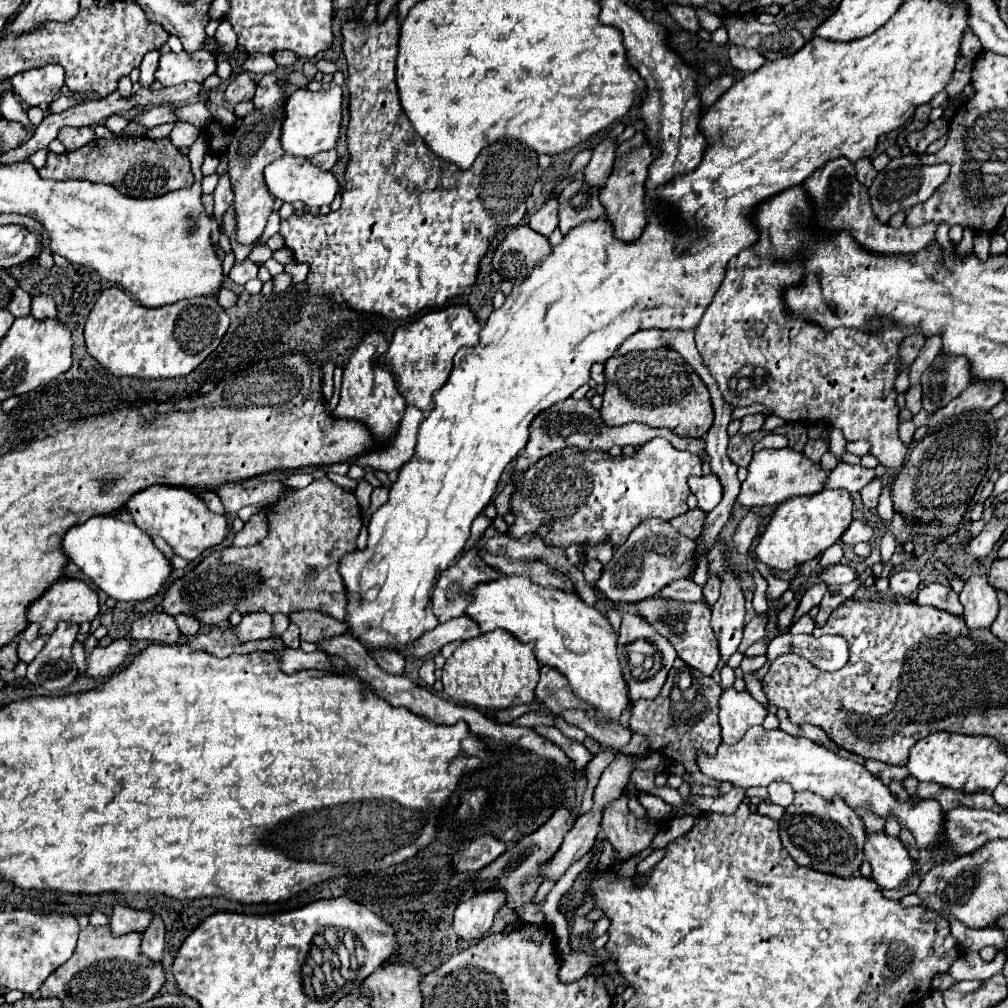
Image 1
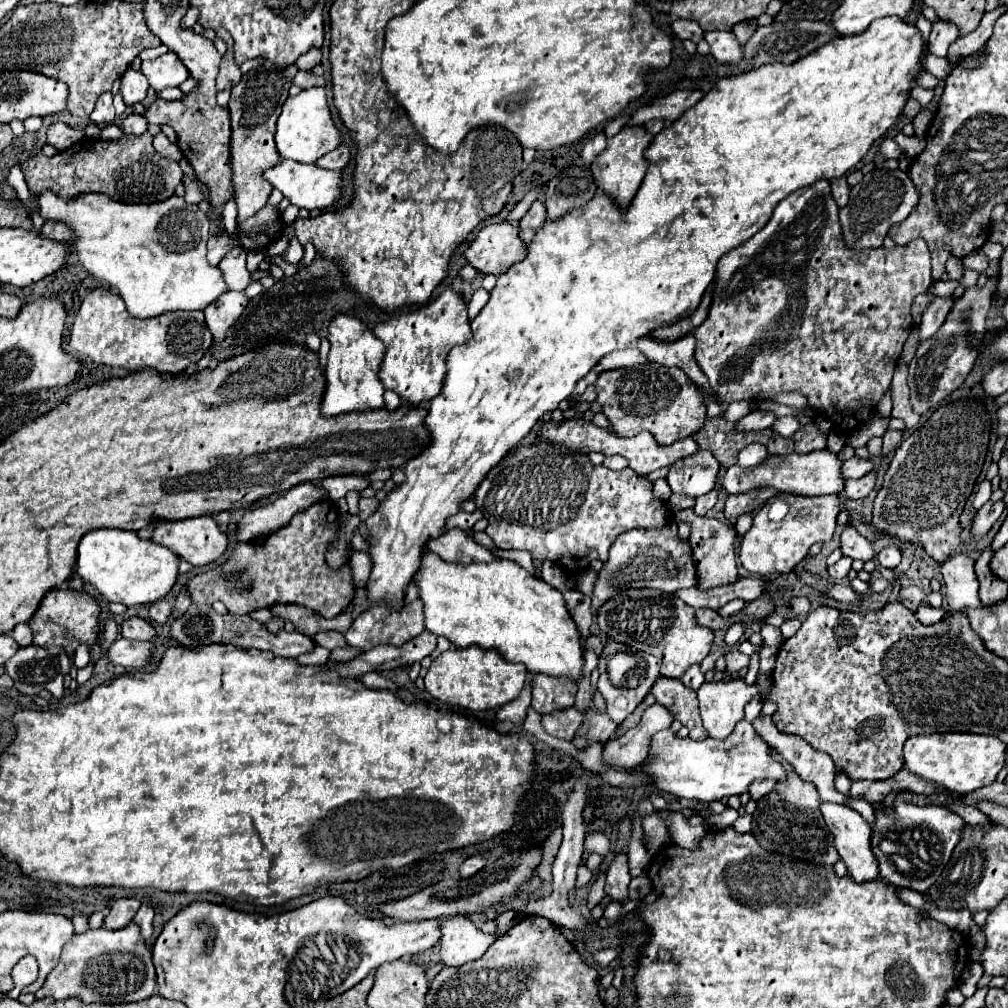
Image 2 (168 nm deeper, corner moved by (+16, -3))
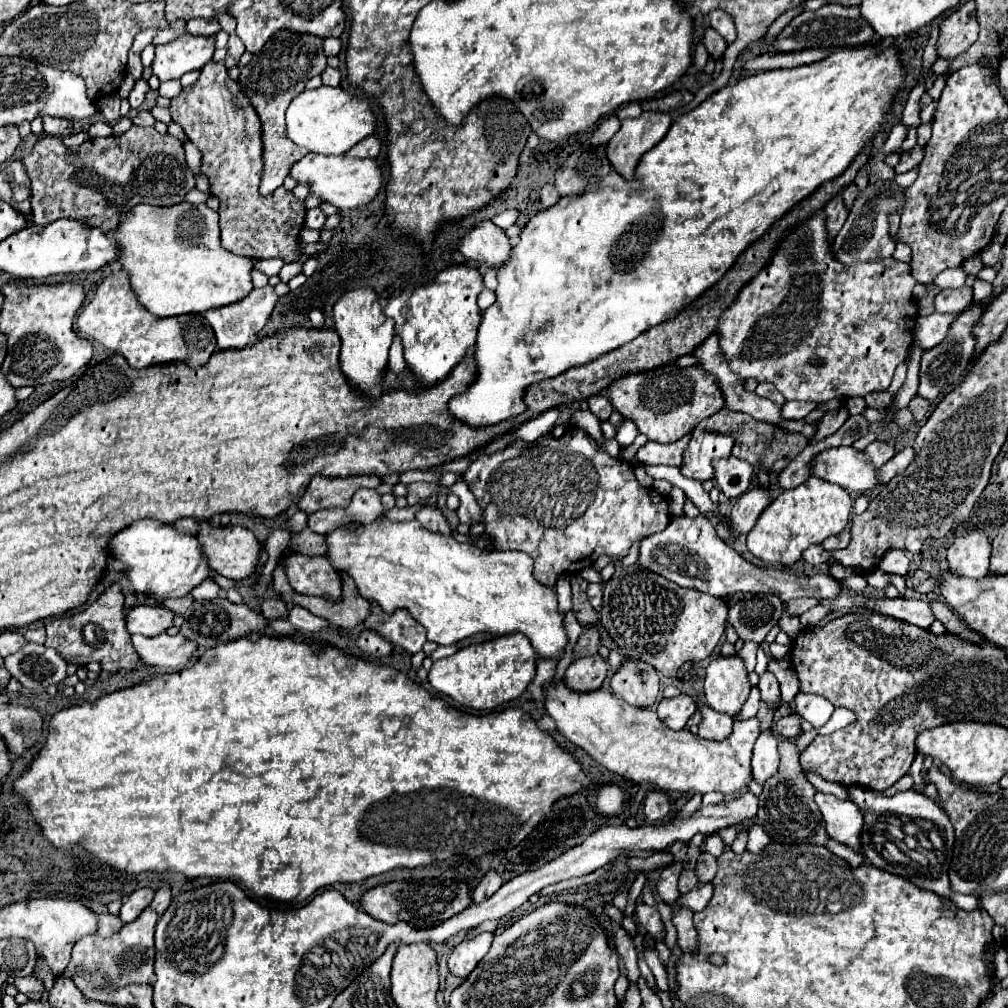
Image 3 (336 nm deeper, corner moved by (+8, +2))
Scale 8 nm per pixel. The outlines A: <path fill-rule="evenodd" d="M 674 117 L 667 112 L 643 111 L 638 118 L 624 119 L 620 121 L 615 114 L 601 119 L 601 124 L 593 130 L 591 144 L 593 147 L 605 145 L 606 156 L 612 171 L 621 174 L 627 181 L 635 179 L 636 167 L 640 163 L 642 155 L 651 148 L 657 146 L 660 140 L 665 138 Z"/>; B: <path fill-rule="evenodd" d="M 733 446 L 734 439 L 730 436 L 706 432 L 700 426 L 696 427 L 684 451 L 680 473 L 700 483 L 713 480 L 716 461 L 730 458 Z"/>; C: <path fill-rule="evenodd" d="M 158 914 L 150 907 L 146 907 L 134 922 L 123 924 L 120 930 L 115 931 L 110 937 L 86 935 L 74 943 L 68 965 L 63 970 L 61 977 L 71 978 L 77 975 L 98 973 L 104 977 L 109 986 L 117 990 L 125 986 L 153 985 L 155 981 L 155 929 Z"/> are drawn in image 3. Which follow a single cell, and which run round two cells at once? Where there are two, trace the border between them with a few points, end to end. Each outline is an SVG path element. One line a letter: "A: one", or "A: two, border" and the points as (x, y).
A: two, border (621, 121), (620, 127), (606, 146)
B: one
C: one

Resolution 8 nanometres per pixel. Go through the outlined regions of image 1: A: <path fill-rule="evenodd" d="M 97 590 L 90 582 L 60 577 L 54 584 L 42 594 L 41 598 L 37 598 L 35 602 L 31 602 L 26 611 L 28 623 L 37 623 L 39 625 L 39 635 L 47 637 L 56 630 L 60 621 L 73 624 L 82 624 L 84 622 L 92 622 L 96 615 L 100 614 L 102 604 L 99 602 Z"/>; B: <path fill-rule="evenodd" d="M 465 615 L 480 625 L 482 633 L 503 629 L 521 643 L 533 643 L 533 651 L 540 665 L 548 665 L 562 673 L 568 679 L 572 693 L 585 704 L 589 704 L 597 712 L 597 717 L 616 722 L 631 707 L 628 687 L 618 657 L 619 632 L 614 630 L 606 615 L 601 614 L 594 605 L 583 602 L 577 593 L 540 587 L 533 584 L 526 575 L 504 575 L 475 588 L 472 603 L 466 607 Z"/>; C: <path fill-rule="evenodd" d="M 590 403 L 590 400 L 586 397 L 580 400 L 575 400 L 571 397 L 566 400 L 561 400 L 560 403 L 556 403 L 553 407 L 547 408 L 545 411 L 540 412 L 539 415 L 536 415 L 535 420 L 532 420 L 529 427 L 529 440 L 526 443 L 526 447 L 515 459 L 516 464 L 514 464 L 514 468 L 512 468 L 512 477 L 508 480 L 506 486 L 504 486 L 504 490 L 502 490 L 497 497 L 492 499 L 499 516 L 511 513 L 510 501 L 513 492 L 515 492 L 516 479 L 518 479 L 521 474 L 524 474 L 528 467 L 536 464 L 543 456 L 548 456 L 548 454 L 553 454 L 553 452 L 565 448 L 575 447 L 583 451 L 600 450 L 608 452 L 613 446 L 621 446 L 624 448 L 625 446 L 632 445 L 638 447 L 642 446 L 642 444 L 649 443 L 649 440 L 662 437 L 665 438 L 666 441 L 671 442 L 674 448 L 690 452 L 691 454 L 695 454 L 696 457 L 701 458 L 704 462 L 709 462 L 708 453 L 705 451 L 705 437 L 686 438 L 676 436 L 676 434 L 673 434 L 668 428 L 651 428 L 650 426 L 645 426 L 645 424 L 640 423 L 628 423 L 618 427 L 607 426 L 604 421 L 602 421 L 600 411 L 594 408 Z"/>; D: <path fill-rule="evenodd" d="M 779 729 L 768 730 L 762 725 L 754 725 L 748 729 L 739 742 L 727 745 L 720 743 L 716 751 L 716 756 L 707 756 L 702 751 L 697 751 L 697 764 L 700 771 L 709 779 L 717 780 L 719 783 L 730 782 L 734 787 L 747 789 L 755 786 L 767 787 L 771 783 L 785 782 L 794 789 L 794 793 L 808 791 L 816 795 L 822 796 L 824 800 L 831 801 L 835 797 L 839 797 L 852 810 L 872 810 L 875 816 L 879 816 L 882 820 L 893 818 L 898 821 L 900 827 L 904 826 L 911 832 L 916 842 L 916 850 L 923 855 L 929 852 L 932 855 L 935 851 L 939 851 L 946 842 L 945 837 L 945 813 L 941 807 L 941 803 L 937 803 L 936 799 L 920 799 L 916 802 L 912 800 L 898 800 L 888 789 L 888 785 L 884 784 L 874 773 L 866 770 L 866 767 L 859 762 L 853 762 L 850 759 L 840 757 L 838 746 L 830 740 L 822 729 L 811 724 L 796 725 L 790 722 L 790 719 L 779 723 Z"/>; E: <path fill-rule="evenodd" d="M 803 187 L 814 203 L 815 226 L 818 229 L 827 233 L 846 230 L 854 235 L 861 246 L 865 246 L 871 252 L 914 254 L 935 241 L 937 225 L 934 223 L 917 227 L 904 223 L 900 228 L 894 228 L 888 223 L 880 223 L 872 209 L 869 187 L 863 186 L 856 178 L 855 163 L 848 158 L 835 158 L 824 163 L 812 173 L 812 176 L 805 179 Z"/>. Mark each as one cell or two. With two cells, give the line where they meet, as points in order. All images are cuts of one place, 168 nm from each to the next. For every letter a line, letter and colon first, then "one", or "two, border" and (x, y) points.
A: one
B: one
C: one
D: two, border (779, 729), (794, 736), (807, 737), (836, 753)
E: one

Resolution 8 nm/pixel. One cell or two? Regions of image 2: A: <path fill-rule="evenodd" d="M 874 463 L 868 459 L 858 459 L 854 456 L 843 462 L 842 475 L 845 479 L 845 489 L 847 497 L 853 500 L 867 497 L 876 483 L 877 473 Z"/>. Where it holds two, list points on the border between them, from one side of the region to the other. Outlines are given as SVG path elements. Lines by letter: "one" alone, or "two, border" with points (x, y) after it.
A: two, border (872, 471), (859, 478), (847, 478), (845, 480)

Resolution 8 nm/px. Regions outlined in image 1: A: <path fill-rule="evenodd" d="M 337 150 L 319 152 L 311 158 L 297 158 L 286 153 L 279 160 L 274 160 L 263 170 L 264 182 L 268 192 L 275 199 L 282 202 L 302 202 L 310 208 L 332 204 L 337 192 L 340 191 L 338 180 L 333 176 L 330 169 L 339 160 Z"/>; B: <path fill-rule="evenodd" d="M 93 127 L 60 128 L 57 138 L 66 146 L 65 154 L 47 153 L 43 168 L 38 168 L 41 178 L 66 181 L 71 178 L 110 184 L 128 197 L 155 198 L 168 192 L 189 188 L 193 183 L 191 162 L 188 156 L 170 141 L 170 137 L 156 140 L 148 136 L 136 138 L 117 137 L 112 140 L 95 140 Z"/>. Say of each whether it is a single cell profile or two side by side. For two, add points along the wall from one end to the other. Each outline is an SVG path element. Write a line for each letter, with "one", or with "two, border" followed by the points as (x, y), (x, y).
A: two, border (307, 158), (317, 167), (329, 171)
B: two, border (95, 140), (73, 150), (66, 151)

